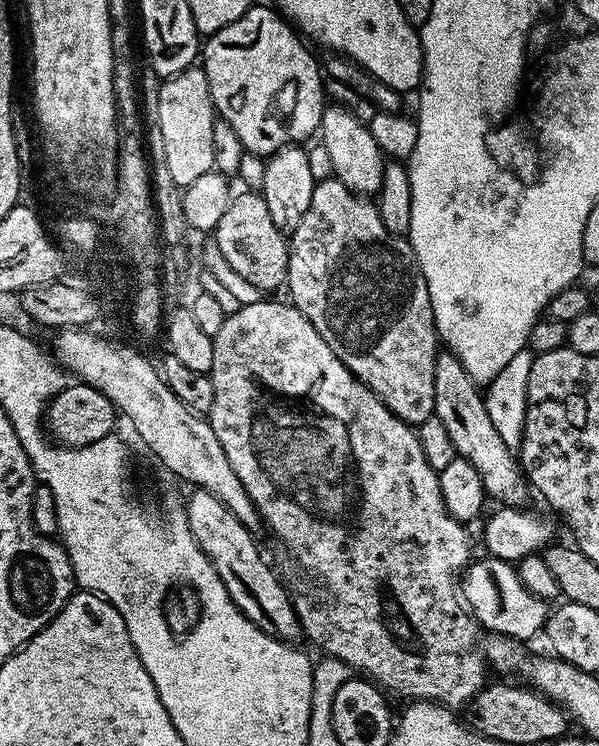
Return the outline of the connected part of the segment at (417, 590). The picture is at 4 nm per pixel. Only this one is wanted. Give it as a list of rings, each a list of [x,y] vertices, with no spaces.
[[[256,298],[253,304],[248,302],[241,303],[240,309],[234,314],[225,316],[222,322],[222,330],[218,330],[218,334],[213,336],[214,342],[214,366],[210,373],[212,385],[214,386],[214,402],[210,413],[210,423],[214,434],[218,434],[218,442],[222,446],[222,450],[226,454],[226,458],[230,458],[230,466],[234,469],[234,474],[238,474],[238,482],[242,482],[242,486],[246,490],[246,494],[250,494],[252,504],[256,508],[257,517],[265,524],[282,543],[288,547],[288,552],[305,568],[308,572],[313,572],[318,579],[324,583],[324,588],[329,592],[329,596],[325,600],[296,600],[294,607],[296,617],[300,620],[300,631],[312,644],[317,644],[321,648],[324,656],[333,656],[348,665],[349,668],[357,673],[363,674],[369,681],[375,682],[381,689],[387,690],[389,693],[397,692],[400,696],[409,696],[407,699],[412,702],[435,702],[443,704],[453,710],[459,709],[461,706],[467,705],[469,700],[477,696],[486,683],[486,661],[478,651],[478,645],[482,640],[482,629],[476,623],[476,617],[468,611],[459,591],[458,581],[465,568],[470,563],[470,555],[468,556],[468,532],[463,523],[455,520],[453,516],[446,510],[446,506],[442,502],[442,490],[440,489],[440,478],[437,472],[433,470],[426,462],[426,454],[422,454],[422,446],[416,437],[416,428],[411,424],[402,422],[402,418],[398,418],[390,411],[379,398],[377,398],[368,387],[352,371],[344,365],[341,360],[334,354],[334,350],[330,350],[330,346],[326,346],[326,338],[322,338],[322,334],[318,334],[318,330],[314,330],[314,326],[294,307],[291,303],[279,304],[278,301],[272,300],[276,298]]]

